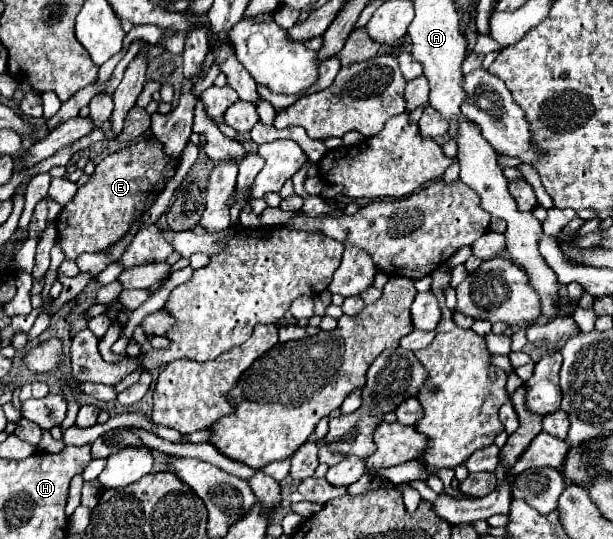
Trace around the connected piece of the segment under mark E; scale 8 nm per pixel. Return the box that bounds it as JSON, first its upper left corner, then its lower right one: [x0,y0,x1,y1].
[55,138,179,260]

